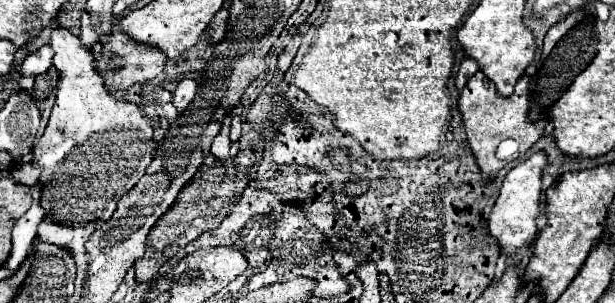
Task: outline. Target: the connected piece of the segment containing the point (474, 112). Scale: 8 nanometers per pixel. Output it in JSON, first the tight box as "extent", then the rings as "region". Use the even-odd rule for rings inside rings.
{"extent":[459,71,549,177],"region":[[[477,71],[467,81],[467,85],[461,89],[459,111],[461,111],[463,121],[465,121],[467,141],[469,141],[473,155],[477,157],[477,165],[481,167],[485,177],[495,177],[497,171],[503,169],[511,161],[511,159],[499,159],[497,157],[497,147],[501,141],[515,139],[519,143],[519,153],[523,155],[543,135],[543,131],[549,123],[547,119],[541,119],[541,121],[529,119],[529,83],[531,83],[531,77],[523,75],[517,81],[513,95],[501,97],[495,89],[495,83],[491,79],[487,79],[487,75]]]}

